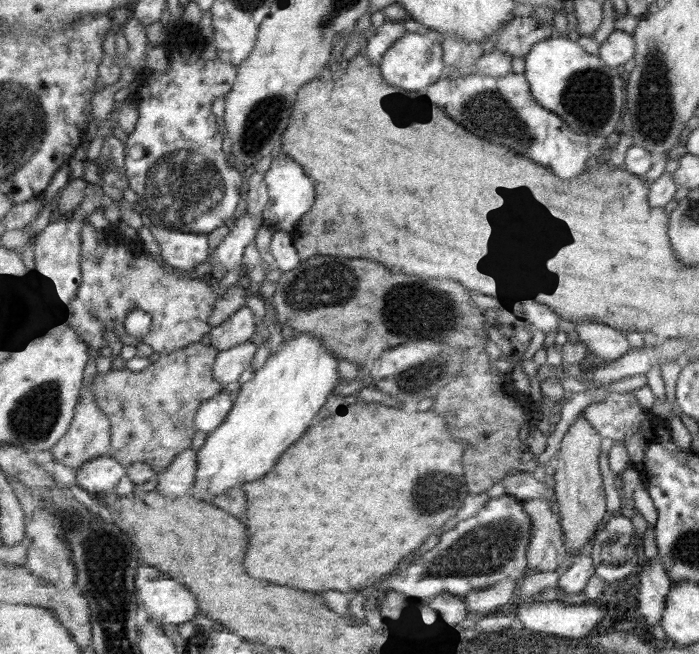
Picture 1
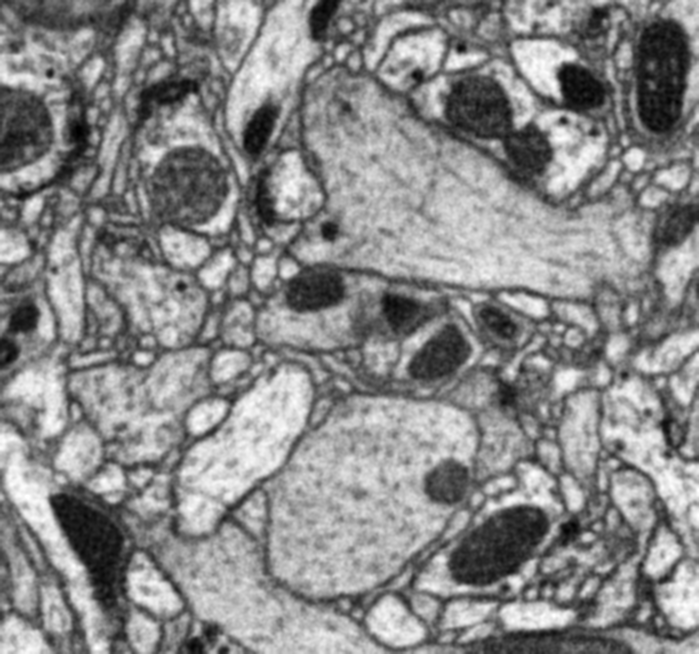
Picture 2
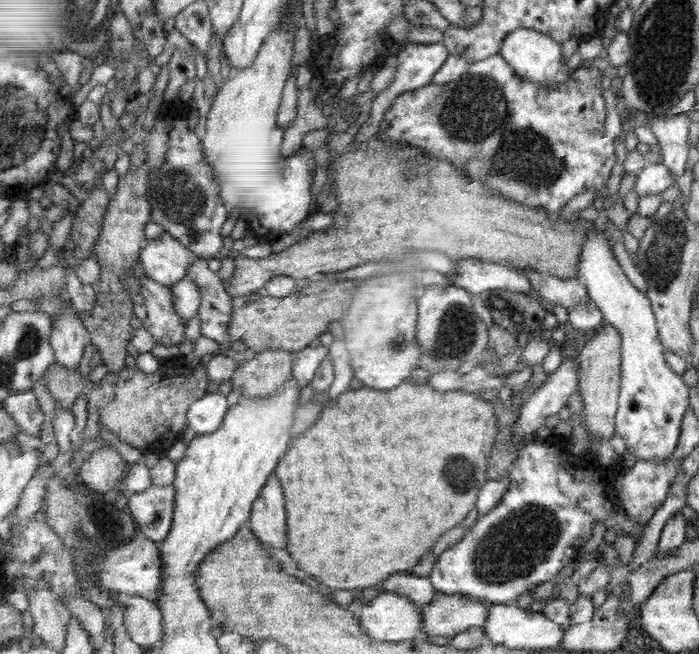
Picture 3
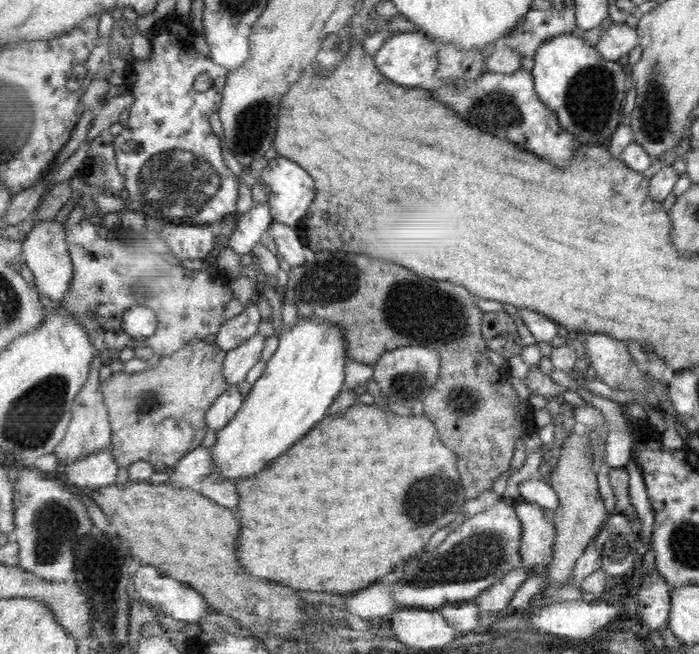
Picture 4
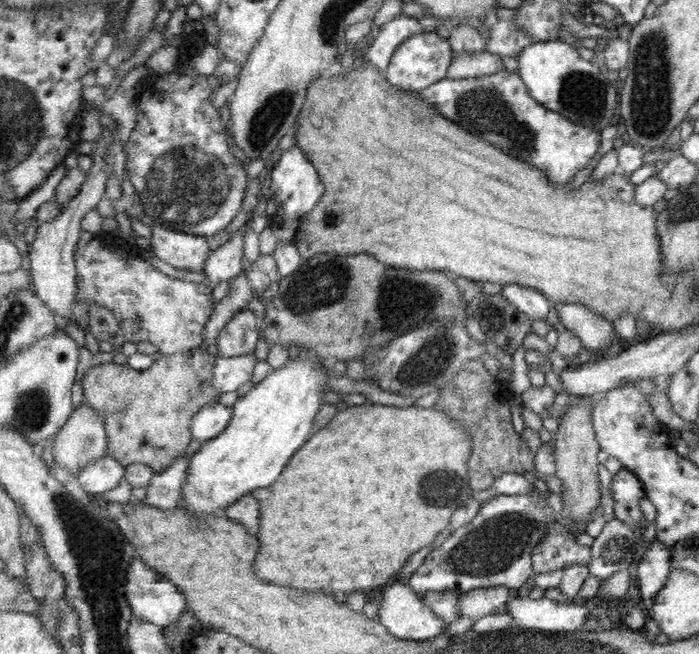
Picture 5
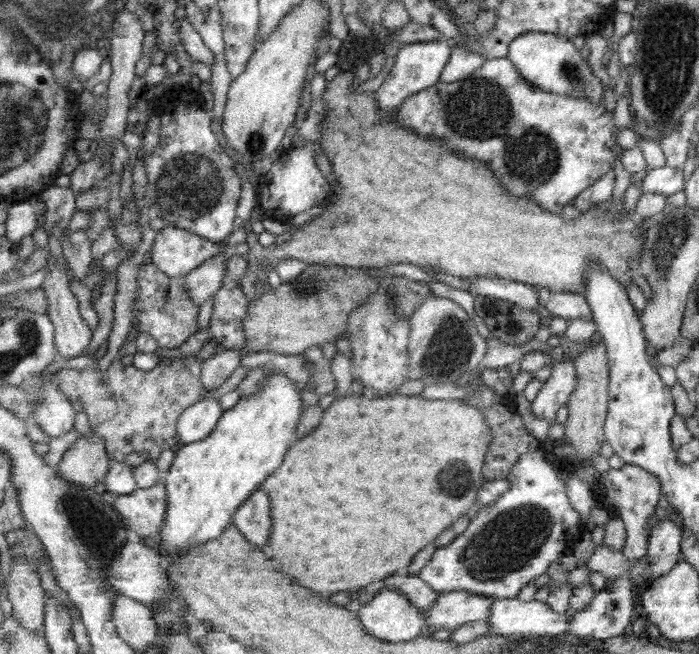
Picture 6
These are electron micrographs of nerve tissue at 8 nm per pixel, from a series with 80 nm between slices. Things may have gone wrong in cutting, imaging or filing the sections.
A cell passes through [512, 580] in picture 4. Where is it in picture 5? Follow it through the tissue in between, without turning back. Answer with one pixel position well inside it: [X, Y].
[478, 605]

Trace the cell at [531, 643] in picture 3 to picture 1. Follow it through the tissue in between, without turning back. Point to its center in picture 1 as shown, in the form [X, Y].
[558, 618]

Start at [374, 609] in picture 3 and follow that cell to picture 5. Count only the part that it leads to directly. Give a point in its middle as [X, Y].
[406, 615]

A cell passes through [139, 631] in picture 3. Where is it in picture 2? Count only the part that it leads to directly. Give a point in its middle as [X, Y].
[144, 632]

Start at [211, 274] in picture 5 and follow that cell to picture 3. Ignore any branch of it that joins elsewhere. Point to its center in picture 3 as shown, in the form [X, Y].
[187, 297]

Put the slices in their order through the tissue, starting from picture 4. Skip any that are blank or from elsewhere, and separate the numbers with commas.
4, 1, 5, 2, 6, 3

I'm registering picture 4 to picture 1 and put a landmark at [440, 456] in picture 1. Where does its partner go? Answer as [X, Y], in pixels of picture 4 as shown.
[439, 459]

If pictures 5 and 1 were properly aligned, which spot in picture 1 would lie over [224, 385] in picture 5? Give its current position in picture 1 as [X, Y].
[221, 377]

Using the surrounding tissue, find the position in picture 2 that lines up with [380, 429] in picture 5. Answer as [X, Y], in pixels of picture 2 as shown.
[384, 421]

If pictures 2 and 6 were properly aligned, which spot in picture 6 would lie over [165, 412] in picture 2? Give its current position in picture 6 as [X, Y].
[165, 413]

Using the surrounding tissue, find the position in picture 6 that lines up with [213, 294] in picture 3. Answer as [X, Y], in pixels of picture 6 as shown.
[223, 284]

